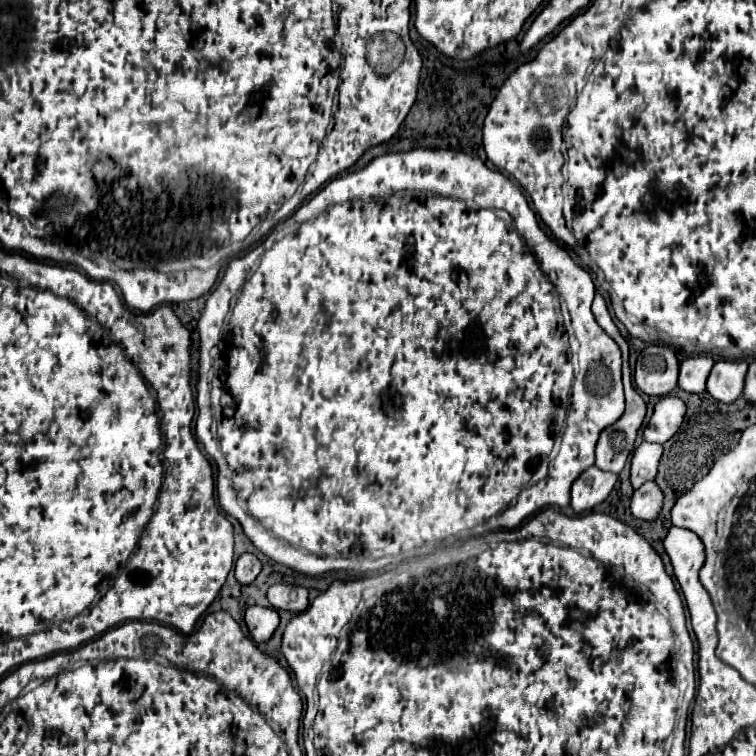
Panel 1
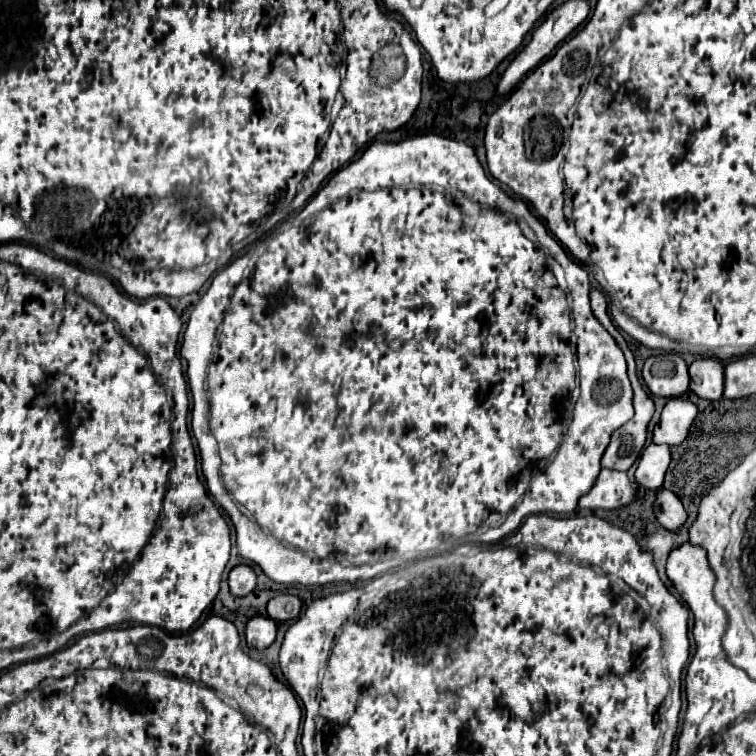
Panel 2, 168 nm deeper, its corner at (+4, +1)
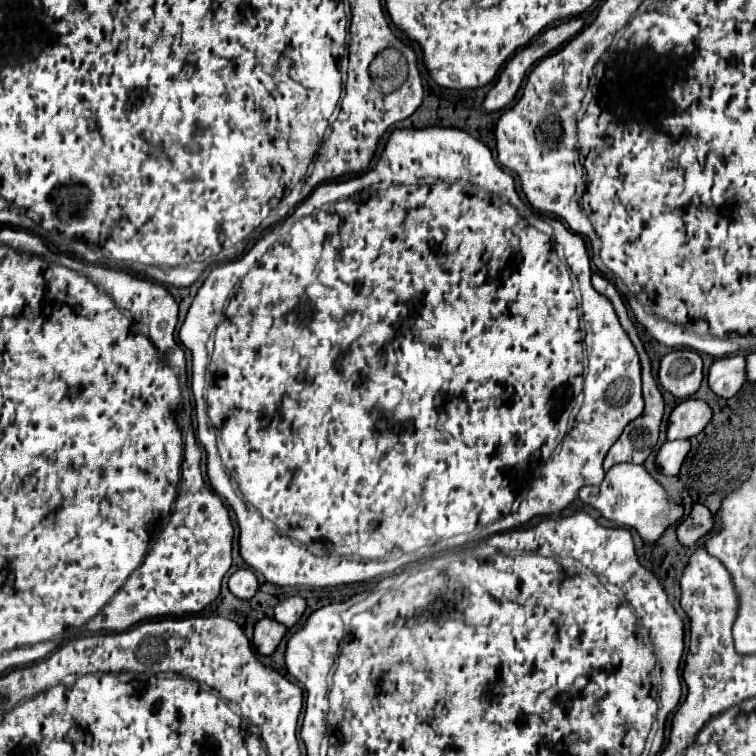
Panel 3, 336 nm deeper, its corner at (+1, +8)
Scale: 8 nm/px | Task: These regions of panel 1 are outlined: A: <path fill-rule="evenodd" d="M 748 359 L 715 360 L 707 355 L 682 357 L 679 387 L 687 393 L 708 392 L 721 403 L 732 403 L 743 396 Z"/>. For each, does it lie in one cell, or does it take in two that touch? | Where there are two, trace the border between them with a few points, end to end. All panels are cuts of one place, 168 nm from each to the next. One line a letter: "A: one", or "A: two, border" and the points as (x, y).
A: two, border (716, 360), (706, 379), (707, 391)

